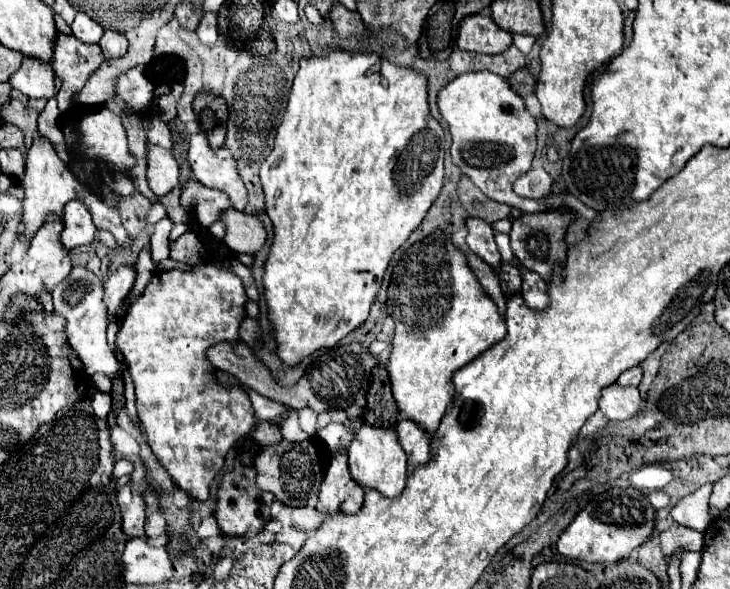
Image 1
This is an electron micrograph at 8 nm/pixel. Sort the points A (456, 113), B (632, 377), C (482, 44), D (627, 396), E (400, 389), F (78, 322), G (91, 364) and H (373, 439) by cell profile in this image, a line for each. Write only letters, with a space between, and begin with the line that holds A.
A
B
C
D
E
F G
H

